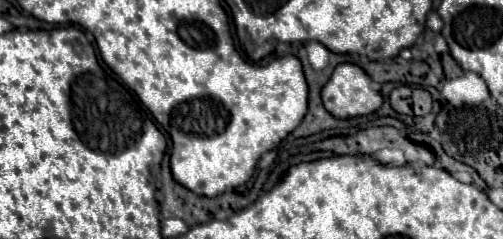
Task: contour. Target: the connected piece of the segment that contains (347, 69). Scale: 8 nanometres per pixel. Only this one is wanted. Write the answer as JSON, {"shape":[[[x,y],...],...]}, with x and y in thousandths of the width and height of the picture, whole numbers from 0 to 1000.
{"shape":[[[700,259],[672,268],[640,368],[640,427],[668,494],[700,494],[751,460],[759,393],[740,368],[740,326]]]}

